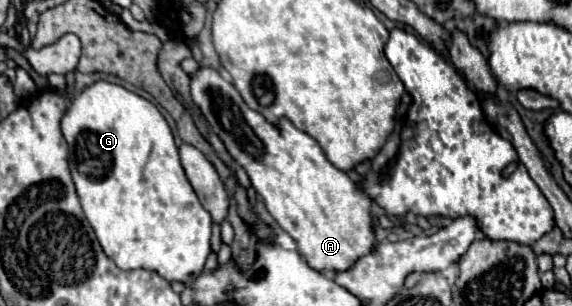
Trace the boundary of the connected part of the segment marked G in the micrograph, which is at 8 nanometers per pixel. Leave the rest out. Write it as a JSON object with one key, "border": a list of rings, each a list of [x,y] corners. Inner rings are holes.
{"border":[[[96,81],[94,85],[86,87],[80,95],[76,95],[72,101],[70,101],[70,107],[62,119],[62,133],[64,133],[64,139],[68,143],[68,149],[70,149],[70,171],[72,171],[72,179],[74,179],[74,185],[76,185],[76,193],[80,197],[80,205],[84,209],[84,215],[88,219],[88,223],[92,225],[104,253],[124,271],[128,269],[150,269],[150,271],[156,271],[160,277],[164,277],[166,281],[182,281],[182,283],[190,283],[192,279],[196,279],[202,271],[204,271],[204,263],[206,263],[206,257],[210,255],[210,227],[212,227],[212,217],[210,213],[200,205],[192,185],[188,183],[186,175],[184,175],[184,169],[180,165],[180,157],[178,157],[178,147],[174,143],[174,137],[172,137],[172,131],[170,131],[170,125],[166,123],[166,119],[162,117],[162,113],[158,111],[158,107],[154,103],[150,103],[148,99],[120,87],[120,85],[114,85],[114,83],[106,83],[106,81]]]}

